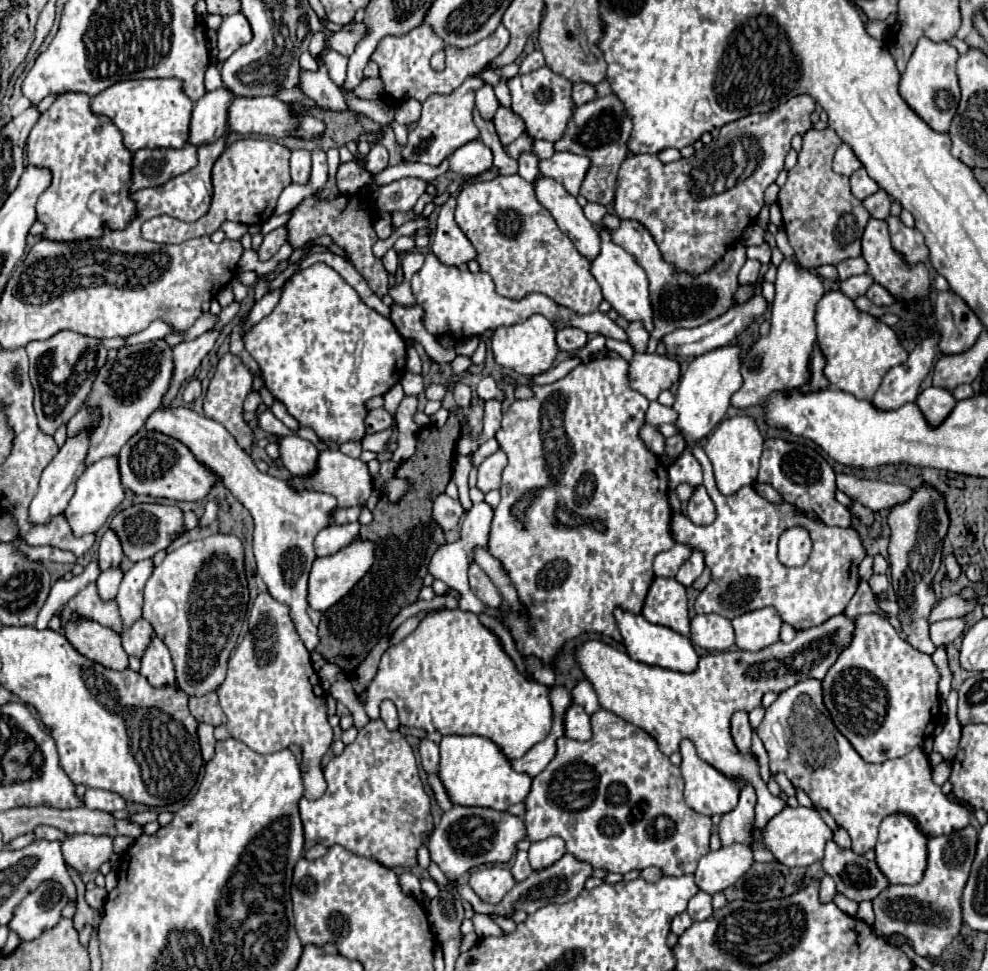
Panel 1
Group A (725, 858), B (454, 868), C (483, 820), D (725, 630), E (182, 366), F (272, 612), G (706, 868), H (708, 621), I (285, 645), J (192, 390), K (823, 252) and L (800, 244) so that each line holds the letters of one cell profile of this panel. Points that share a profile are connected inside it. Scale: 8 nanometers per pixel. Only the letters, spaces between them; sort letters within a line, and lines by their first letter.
A G
B C
D H
E
F I
J
K L

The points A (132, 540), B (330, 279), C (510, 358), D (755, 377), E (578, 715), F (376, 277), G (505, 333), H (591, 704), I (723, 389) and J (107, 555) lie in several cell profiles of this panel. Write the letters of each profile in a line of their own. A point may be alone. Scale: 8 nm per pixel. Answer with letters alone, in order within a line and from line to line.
A
B
C G
D
E
F
H
I
J

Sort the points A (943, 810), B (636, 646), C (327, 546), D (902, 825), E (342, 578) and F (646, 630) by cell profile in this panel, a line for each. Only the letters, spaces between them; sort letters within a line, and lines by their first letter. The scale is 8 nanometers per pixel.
A
B F
C
D
E

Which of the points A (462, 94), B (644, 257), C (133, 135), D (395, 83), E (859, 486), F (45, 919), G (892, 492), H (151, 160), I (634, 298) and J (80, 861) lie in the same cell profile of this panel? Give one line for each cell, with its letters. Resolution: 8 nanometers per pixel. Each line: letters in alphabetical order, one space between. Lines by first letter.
A
B
C
D
E G
F
H
I
J

